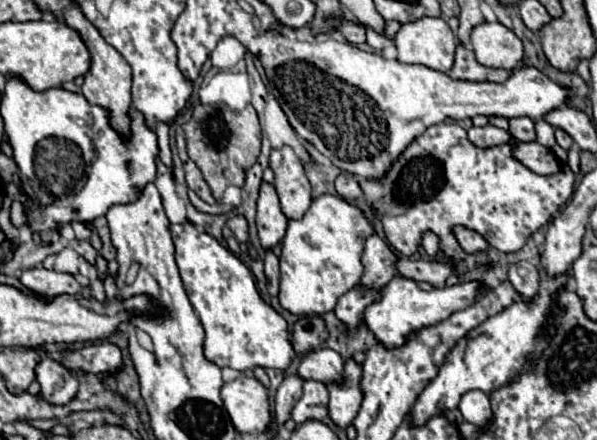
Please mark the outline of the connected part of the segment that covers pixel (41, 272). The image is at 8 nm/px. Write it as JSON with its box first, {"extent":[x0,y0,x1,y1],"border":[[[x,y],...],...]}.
{"extent":[19,266,81,298],"border":[[[43,266],[23,270],[19,280],[25,288],[31,288],[37,294],[43,294],[43,296],[49,296],[49,298],[53,298],[57,294],[77,294],[77,292],[81,292],[81,284],[71,274],[47,270]]]}

